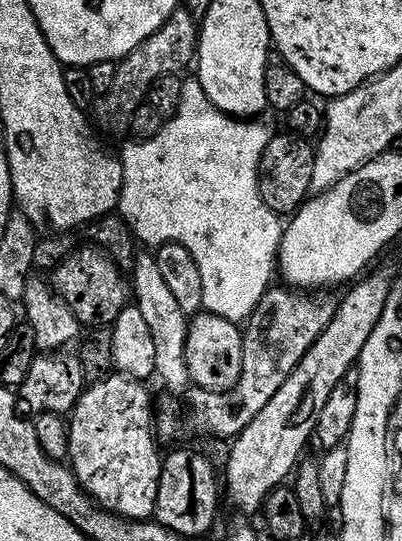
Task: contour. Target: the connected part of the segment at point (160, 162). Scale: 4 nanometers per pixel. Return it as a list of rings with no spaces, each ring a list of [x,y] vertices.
[[[197,78],[183,80],[183,93],[181,94],[181,106],[176,110],[175,115],[170,117],[164,123],[163,129],[152,140],[140,140],[131,142],[124,152],[121,152],[121,163],[123,166],[123,191],[121,193],[121,216],[124,221],[135,224],[159,224],[159,232],[168,241],[178,242],[187,249],[187,252],[195,260],[197,268],[201,272],[201,278],[204,279],[204,302],[208,313],[220,316],[230,320],[232,324],[242,325],[242,320],[247,320],[259,308],[259,303],[263,300],[263,295],[267,292],[267,287],[271,284],[271,275],[276,275],[277,261],[279,259],[279,249],[283,246],[283,234],[285,224],[280,213],[274,212],[268,204],[265,203],[264,197],[259,196],[255,187],[261,180],[261,165],[264,163],[267,146],[271,143],[272,133],[267,133],[267,128],[263,122],[244,122],[239,118],[232,118],[225,112],[220,112],[215,104],[205,94],[201,82]]]

